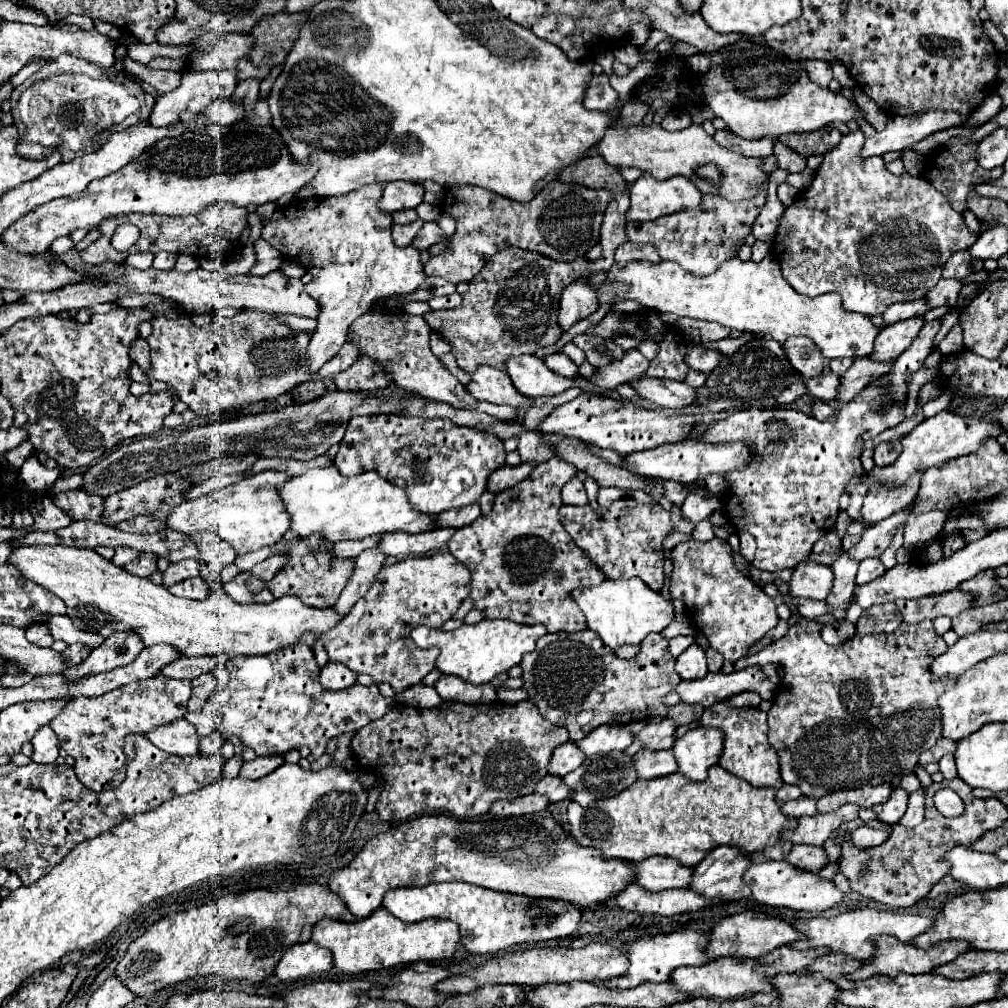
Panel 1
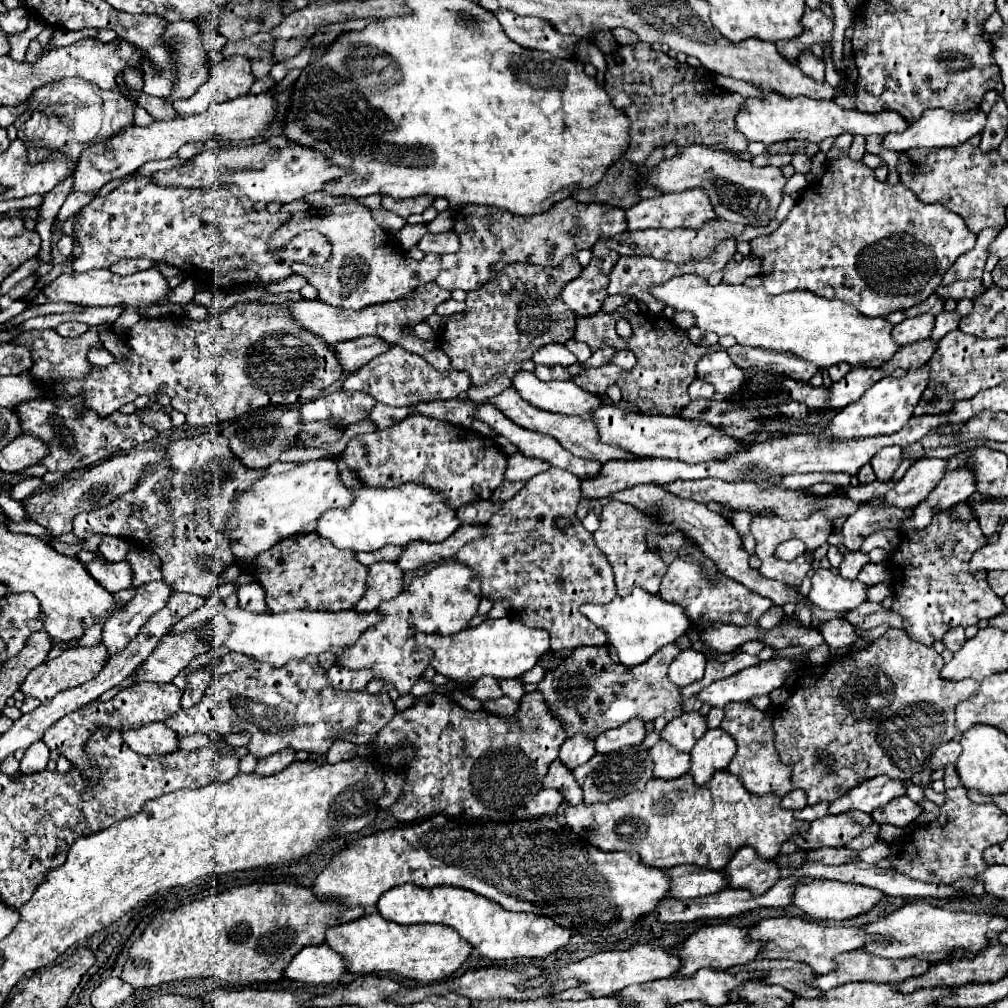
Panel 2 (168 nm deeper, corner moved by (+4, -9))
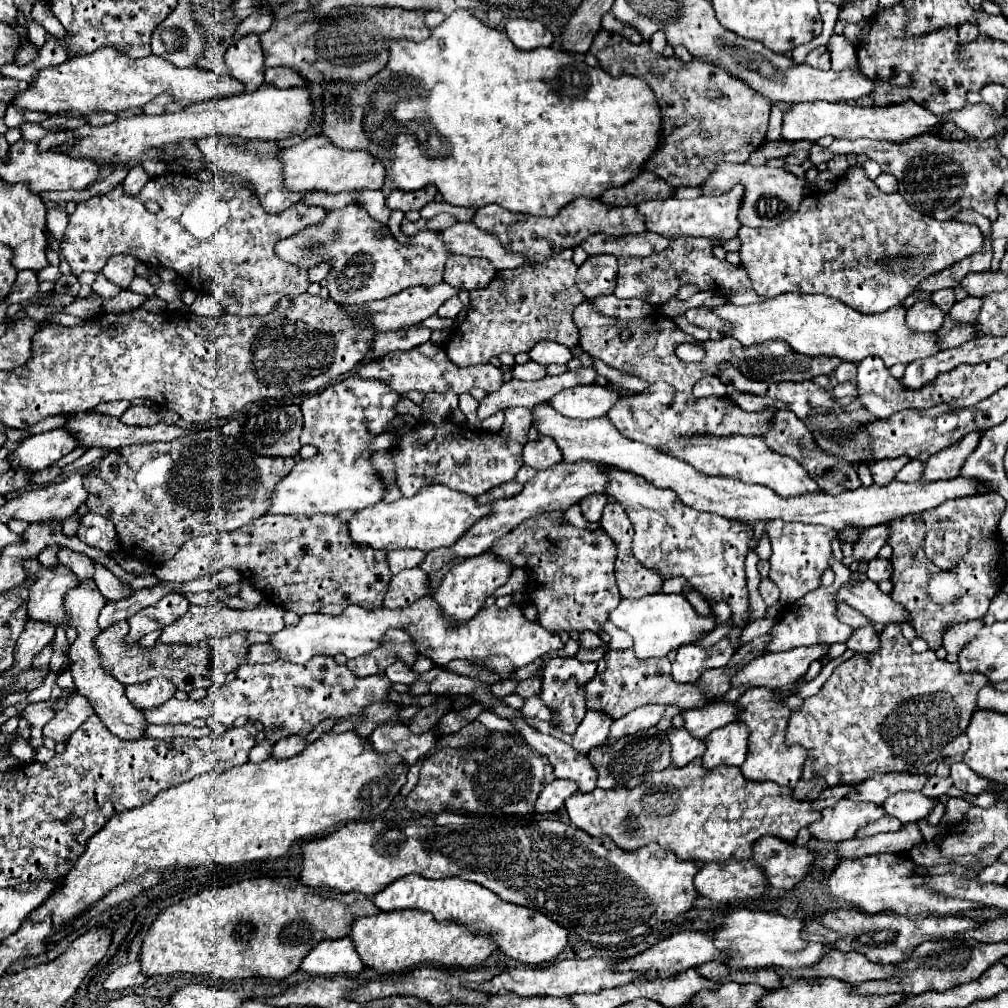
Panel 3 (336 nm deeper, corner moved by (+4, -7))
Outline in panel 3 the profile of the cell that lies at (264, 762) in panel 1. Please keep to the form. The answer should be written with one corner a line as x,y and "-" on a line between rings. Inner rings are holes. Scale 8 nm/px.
283,738
281,742
275,744
271,758
275,758
275,760
293,758
293,756
297,756
305,746
307,746
307,744
305,744
305,738

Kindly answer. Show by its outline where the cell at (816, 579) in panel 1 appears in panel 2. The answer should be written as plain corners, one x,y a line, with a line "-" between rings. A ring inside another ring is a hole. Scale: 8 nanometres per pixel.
819,568
815,572
809,600
823,610
845,614
867,602
867,586
859,580
843,580
833,570

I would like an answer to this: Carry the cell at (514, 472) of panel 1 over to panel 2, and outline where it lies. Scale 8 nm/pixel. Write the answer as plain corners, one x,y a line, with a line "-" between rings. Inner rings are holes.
515,452
509,456
509,466
505,472
507,482
517,482
517,480
529,480
535,474
541,474
549,470
551,466
545,464
543,460
531,460
527,456
521,456
521,452

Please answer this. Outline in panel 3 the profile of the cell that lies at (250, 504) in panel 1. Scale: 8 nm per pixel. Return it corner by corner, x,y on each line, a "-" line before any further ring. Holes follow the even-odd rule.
357,376
345,378
305,398
301,402
303,430
300,442
317,447
319,454
309,460
299,460
293,470
275,484
267,514
335,514
341,510
361,510
379,502
385,486
367,460
371,456
367,444
395,418
395,404
399,400
401,398
397,398
397,394
393,394
383,382

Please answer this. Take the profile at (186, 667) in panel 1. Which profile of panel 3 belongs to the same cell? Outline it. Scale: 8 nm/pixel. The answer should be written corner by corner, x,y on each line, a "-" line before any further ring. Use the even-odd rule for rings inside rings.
269,644
249,646
245,664
265,664
265,662
273,662
273,650
269,650

